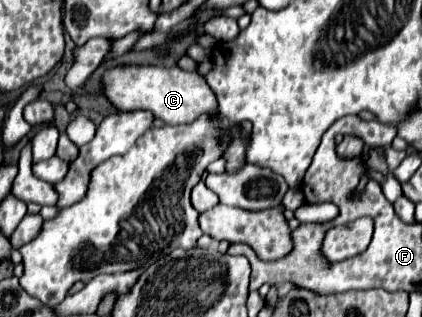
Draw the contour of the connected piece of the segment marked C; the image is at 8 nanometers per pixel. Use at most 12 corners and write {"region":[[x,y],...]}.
{"region":[[179,66],[105,72],[117,110],[169,126],[217,114],[205,76]]}

